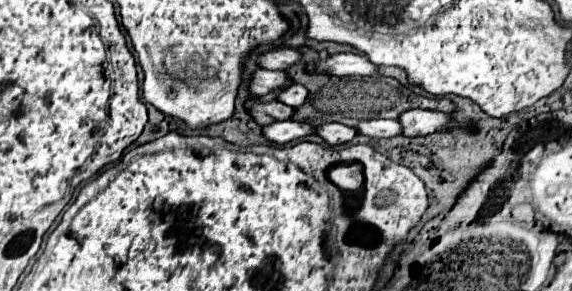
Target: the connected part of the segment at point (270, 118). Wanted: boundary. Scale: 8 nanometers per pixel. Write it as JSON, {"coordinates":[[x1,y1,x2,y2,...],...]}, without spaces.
{"coordinates":[[278,100,274,102,248,102,246,108,250,110,250,114,254,116,256,122,260,122,262,126,268,126,268,124,274,124,278,120,290,120,296,112,296,108,290,108]]}

